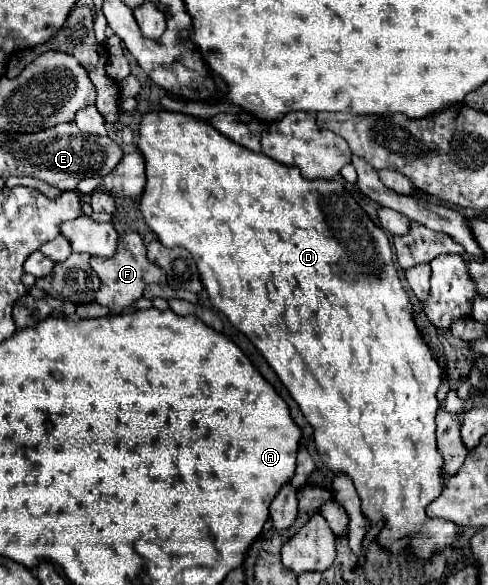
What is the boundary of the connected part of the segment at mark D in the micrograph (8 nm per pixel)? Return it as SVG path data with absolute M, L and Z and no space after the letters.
M153 111L147 113L141 121L139 129L139 151L145 157L147 163L147 185L139 203L139 209L145 217L145 223L157 233L157 239L165 247L181 245L187 251L191 251L193 259L197 261L201 283L209 293L209 301L215 309L219 309L239 331L243 331L251 343L261 351L261 355L267 359L267 363L273 367L273 371L279 375L291 397L297 401L301 413L309 421L309 425L315 429L313 439L317 453L325 467L333 473L341 473L351 477L359 497L361 497L361 511L365 519L373 525L377 521L385 521L381 535L377 541L391 553L401 555L403 551L411 551L415 559L429 559L433 553L451 547L453 541L459 539L461 529L445 519L429 517L425 513L425 507L435 501L445 483L443 483L443 455L439 455L437 437L435 437L435 413L439 409L437 401L437 389L443 381L443 371L439 371L439 363L435 355L431 355L431 347L423 339L415 313L413 303L403 289L397 269L393 265L393 251L387 233L377 227L369 215L357 205L357 201L347 193L347 189L331 179L331 181L307 181L301 177L297 167L287 167L277 161L271 161L263 153L253 153L219 131L215 131L205 119L197 119L183 113L171 113L171 111Z

